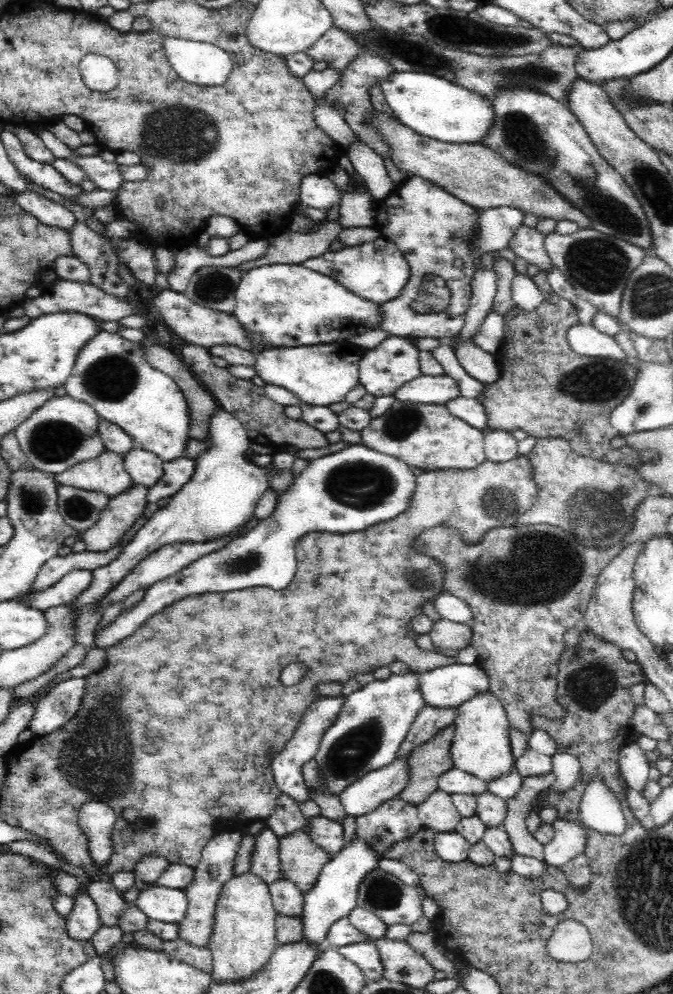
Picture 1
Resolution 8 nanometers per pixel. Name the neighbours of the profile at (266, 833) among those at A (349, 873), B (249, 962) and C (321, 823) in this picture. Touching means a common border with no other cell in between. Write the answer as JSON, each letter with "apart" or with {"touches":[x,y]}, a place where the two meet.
{"A":"apart","B":{"touches":[258,877]},"C":"apart"}

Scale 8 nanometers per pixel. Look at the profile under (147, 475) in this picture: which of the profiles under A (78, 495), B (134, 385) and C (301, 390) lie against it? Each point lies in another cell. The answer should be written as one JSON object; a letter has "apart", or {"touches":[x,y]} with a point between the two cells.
{"A":"apart","B":{"touches":[150,451]},"C":"apart"}

